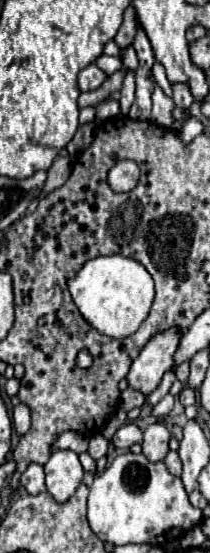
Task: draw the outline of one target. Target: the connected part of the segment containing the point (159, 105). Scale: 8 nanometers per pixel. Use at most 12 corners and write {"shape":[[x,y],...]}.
{"shape":[[153,82],[151,120],[163,128],[175,122],[175,102]]}

